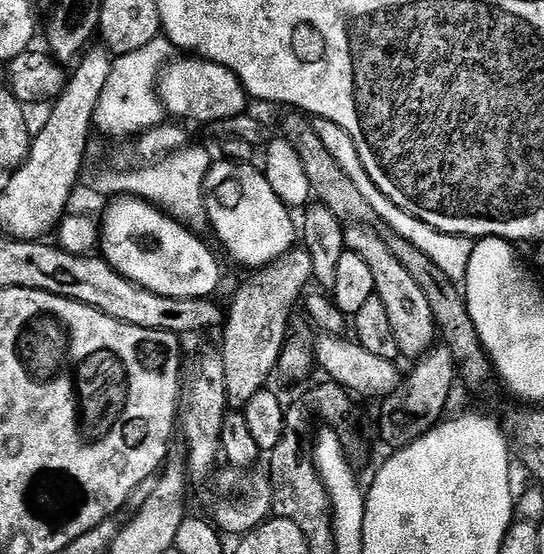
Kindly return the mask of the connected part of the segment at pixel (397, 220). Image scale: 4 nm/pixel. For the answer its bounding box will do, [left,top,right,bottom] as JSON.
[311,117,475,282]

